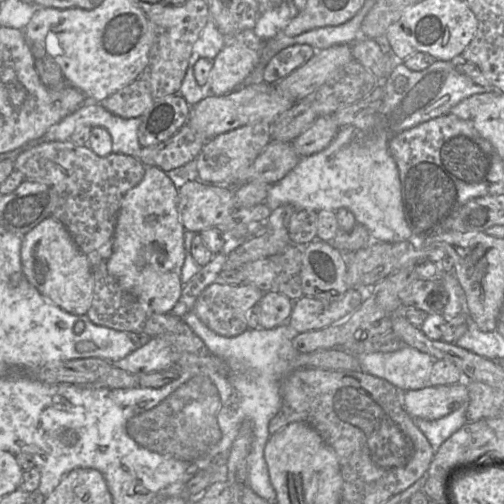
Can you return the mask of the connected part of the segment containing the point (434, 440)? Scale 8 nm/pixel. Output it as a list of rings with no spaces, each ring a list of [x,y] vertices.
[[[467,404],[437,420],[413,418],[414,424],[428,439],[434,453],[442,443],[459,430],[466,421]]]

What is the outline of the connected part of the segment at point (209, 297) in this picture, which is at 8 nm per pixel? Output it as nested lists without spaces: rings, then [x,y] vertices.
[[[216,281],[197,297],[192,311],[200,321],[215,333],[232,337],[248,329],[248,312],[263,297],[264,292],[249,284],[231,285]]]

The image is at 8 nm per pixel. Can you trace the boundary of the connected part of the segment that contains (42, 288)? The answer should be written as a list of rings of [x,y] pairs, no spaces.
[[[47,217],[22,237],[21,263],[27,280],[44,298],[70,314],[87,314],[94,286],[91,266],[61,222]]]

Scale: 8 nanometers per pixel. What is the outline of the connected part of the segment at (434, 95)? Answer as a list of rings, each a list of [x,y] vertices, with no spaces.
[[[403,61],[396,65],[386,80],[380,80],[384,88],[384,100],[381,107],[372,115],[364,117],[350,126],[340,128],[337,135],[324,150],[307,157],[301,157],[298,164],[279,182],[270,186],[265,203],[272,211],[281,205],[292,205],[297,210],[306,209],[315,212],[349,209],[358,224],[365,226],[374,241],[398,243],[409,240],[412,231],[405,217],[401,196],[399,170],[388,145],[397,134],[413,128],[428,120],[446,115],[451,108],[463,99],[491,91],[492,87],[475,84],[469,77],[459,73],[456,61],[434,61],[422,71],[408,69]]]

